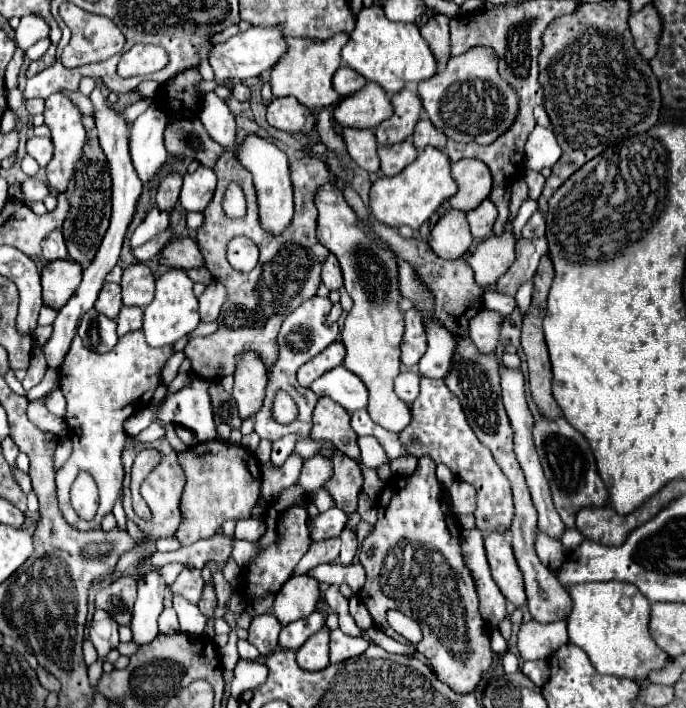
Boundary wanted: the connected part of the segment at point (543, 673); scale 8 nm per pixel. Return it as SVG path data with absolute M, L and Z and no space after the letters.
M525 662L521 672L529 676L537 686L543 686L549 680L549 664L547 662Z

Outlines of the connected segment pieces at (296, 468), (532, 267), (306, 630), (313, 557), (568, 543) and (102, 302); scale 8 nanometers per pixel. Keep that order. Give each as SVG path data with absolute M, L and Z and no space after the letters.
M291 454L287 458L287 462L283 466L279 466L279 468L273 466L271 462L265 462L261 466L260 492L268 504L275 501L283 489L295 484L295 480L297 480L297 476L301 472L301 464L303 464L303 460L299 456L295 456L295 454Z
M517 244L517 258L505 276L497 282L497 290L509 296L515 296L517 288L535 276L539 258L545 254L545 244Z
M313 612L307 618L301 618L297 622L291 622L281 628L279 634L279 646L287 650L299 650L301 644L315 632L319 632L325 626L325 618L319 612Z
M327 538L321 542L313 542L309 546L309 550L305 552L305 556L301 558L301 562L297 562L295 572L291 576L305 574L307 570L311 570L323 562L335 562L335 558L339 556L339 546L341 546L341 538Z
M569 528L569 530L563 534L563 538L561 538L561 544L563 544L567 550L575 550L581 542L583 542L583 536L581 536L581 532L577 532L575 528Z
M105 284L103 290L99 292L99 298L95 302L95 310L105 314L107 318L117 318L121 310L121 286L119 284Z

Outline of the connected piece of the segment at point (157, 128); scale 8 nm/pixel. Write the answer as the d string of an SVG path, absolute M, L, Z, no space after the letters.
M155 96L151 106L131 124L131 160L141 182L149 182L169 156L163 146L163 132L167 122L169 114L157 106Z

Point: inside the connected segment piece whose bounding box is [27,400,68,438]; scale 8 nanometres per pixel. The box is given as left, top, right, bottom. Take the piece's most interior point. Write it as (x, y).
(38, 414)

